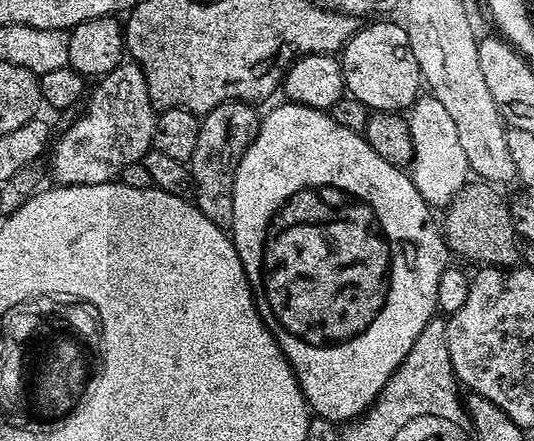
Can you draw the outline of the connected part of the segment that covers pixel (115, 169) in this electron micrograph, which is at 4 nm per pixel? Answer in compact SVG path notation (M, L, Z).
M133 62L120 63L95 84L98 85L95 88L93 85L81 109L82 117L59 140L57 137L53 141L48 156L48 176L54 179L51 181L55 185L84 186L117 181L123 170L139 163L154 143L156 110L150 101L148 82L140 66Z

